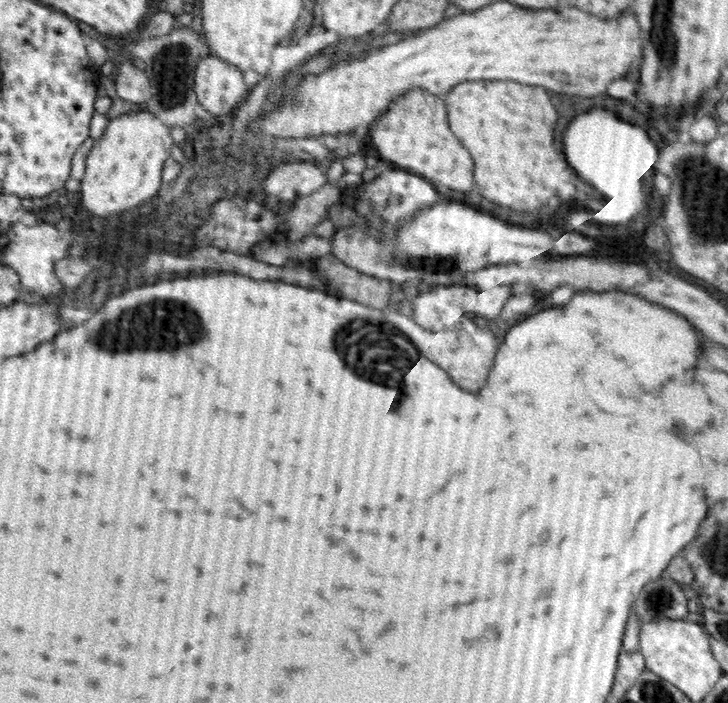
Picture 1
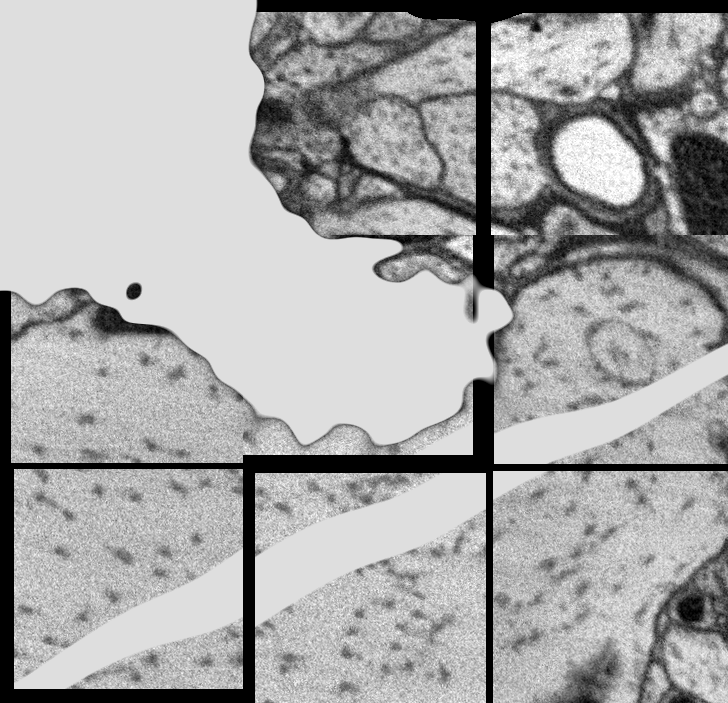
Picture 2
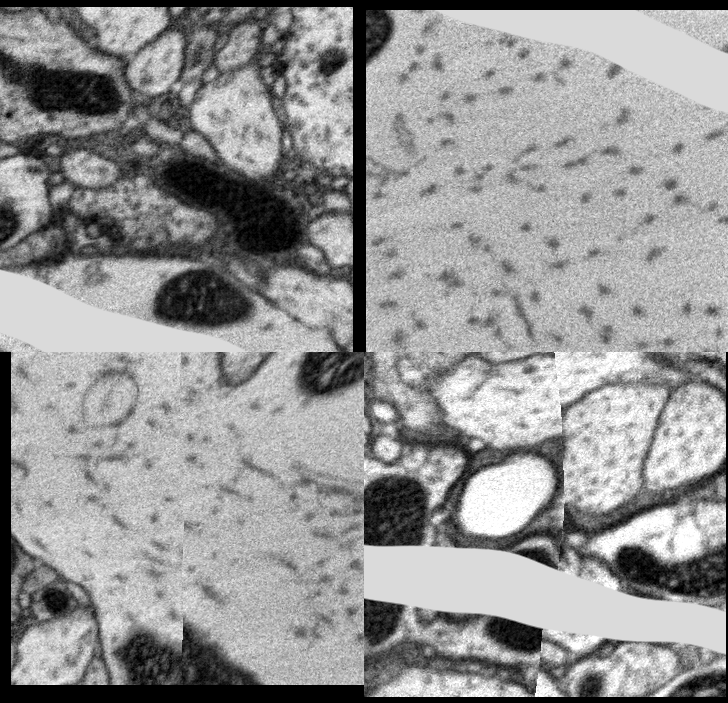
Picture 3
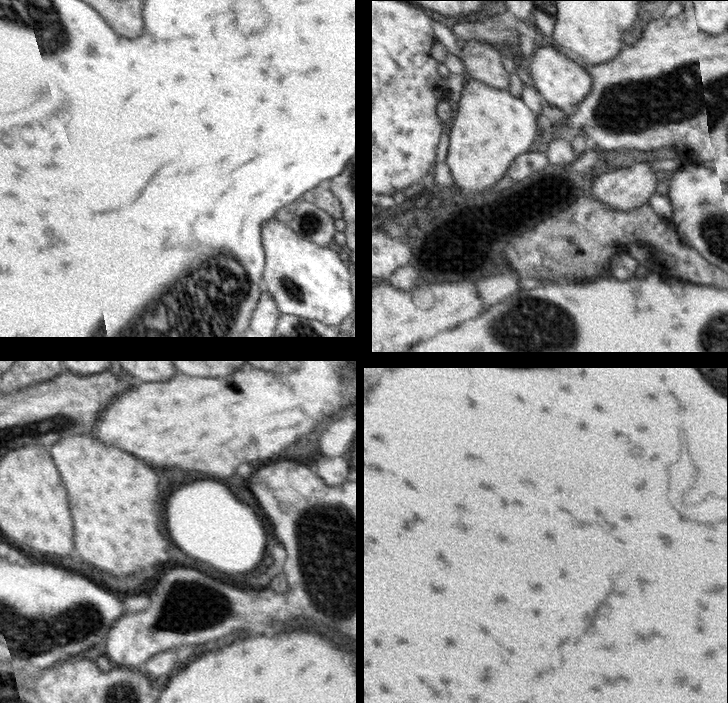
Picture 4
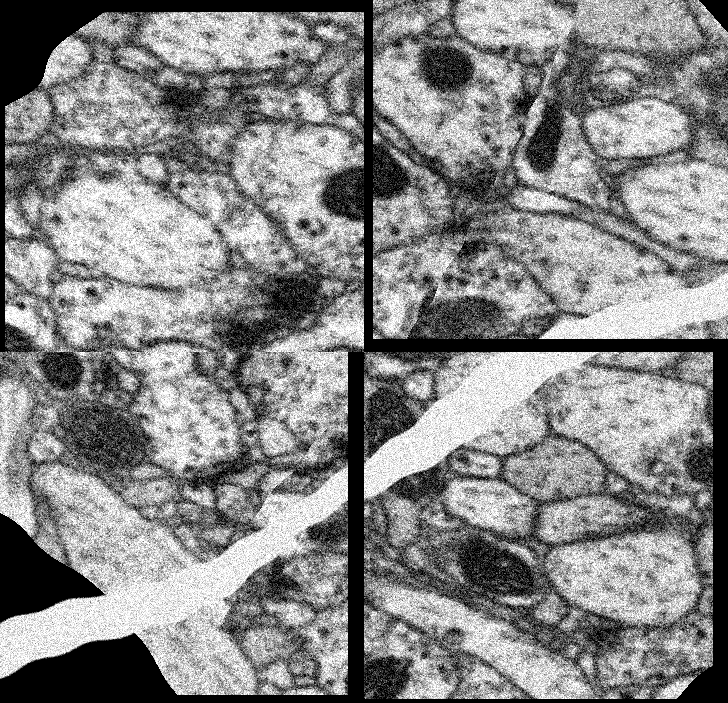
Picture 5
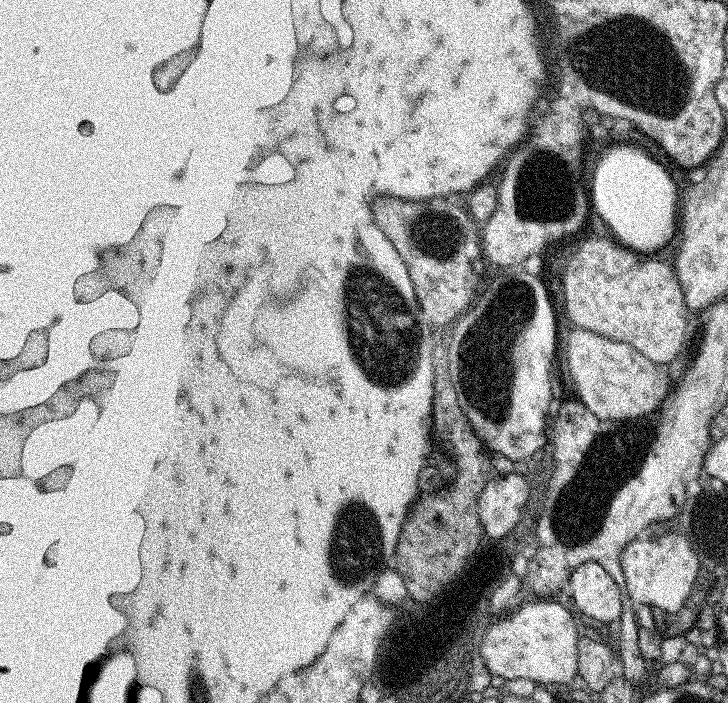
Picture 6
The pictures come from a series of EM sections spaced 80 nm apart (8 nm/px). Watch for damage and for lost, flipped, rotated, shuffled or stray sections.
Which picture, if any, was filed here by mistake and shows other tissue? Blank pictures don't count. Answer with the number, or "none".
5

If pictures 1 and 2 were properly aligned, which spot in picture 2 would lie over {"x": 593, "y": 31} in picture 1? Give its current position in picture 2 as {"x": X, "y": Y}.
{"x": 581, "y": 38}

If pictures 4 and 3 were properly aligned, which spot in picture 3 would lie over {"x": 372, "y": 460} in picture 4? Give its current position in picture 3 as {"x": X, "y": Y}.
{"x": 709, "y": 126}

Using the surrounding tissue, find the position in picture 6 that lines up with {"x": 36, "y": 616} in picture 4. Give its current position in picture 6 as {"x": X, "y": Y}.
{"x": 502, "y": 340}

